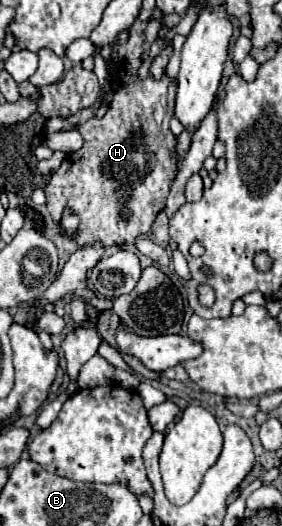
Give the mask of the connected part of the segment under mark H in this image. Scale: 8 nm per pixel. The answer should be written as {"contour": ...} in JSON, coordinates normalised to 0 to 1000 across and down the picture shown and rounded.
{"contour":[[[489,34],[454,61],[454,76],[440,84],[397,87],[397,103],[376,114],[376,129],[404,156],[404,190],[362,224],[326,224],[298,240],[284,240],[298,278],[277,289],[255,289],[227,300],[220,316],[184,331],[177,350],[163,354],[163,392],[213,437],[227,395],[248,395],[284,414],[270,441],[248,449],[248,456],[262,456],[284,468],[319,464],[333,456],[362,456],[376,468],[475,464],[489,445],[518,441],[553,418],[560,403],[582,395],[603,350],[617,342],[624,259],[596,243],[596,224],[617,213],[624,156],[596,141],[582,141],[582,148],[567,152],[539,144],[511,152],[489,148],[489,129],[504,125],[504,84],[518,49],[525,42]]]}

